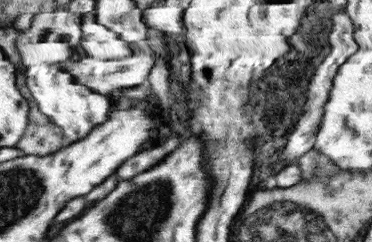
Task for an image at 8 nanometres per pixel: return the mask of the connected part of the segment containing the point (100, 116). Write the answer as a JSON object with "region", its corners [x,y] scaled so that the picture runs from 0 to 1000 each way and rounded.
{"region":[[[86,264],[67,289],[70,335],[110,463],[164,521],[177,554],[175,595],[188,603],[226,574],[258,521],[285,508],[317,430],[296,421],[296,397],[258,380],[237,351],[215,347],[188,298],[151,264]]]}

